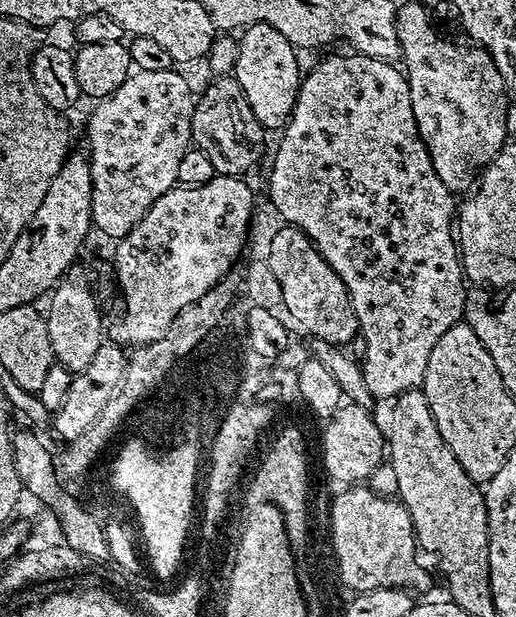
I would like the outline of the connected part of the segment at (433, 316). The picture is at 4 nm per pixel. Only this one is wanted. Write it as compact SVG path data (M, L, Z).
M355 51L349 54L349 57L324 57L309 73L307 70L303 74L292 117L279 134L280 142L277 143L276 154L272 157L272 170L268 173L268 197L272 200L273 207L280 212L279 220L289 225L297 225L314 243L322 259L330 263L338 279L342 279L348 297L352 300L352 310L362 341L364 337L362 368L366 387L373 398L394 399L406 389L423 386L426 363L430 359L430 351L434 351L434 343L438 343L438 339L450 327L461 324L464 315L466 278L458 256L458 245L454 240L453 190L438 179L438 171L434 171L434 163L430 159L428 149L416 132L407 76L399 68L396 70L397 66L391 61L382 61L379 57L364 57Z

